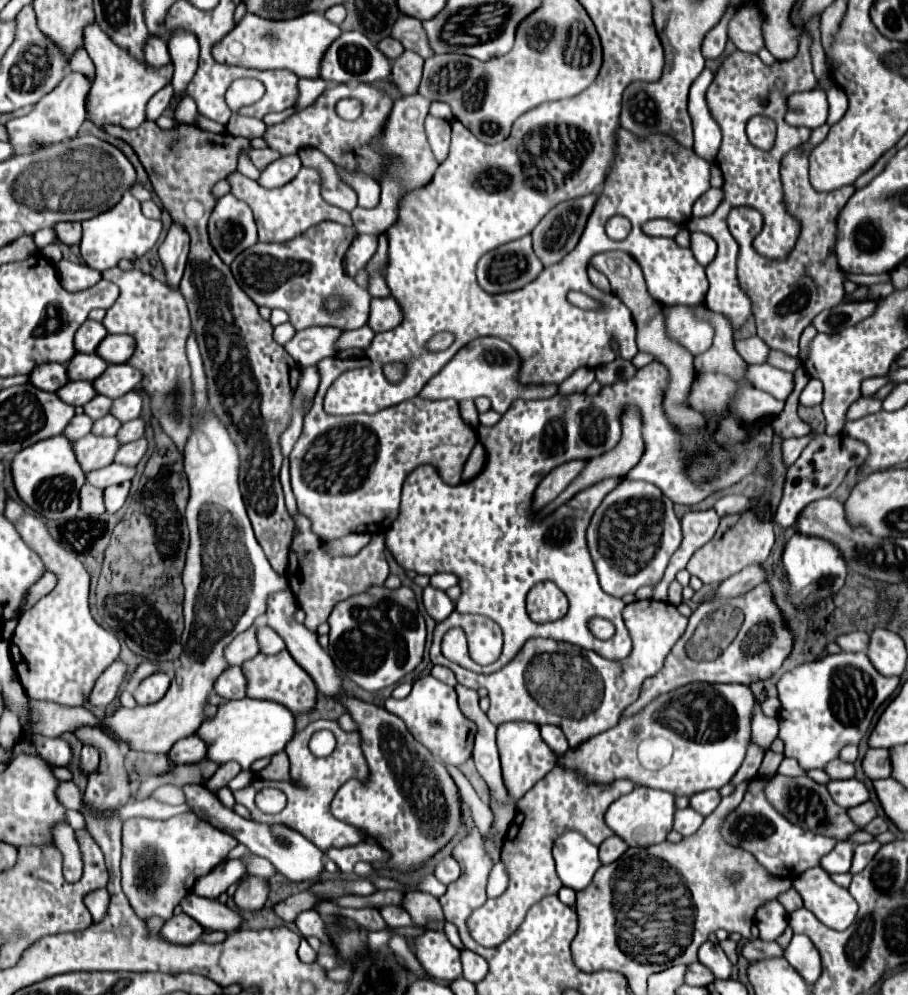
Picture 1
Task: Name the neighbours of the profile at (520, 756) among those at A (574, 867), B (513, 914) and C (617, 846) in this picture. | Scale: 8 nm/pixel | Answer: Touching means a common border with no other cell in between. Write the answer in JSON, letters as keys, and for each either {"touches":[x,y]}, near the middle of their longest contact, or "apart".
{"A":"apart","B":{"touches":[535,784]},"C":"apart"}

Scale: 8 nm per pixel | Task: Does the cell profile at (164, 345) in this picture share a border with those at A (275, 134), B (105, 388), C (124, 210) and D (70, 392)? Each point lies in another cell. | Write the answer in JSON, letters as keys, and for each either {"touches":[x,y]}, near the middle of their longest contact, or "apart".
{"A":"apart","B":{"touches":[137,369]},"C":{"touches":[109,268]},"D":"apart"}

